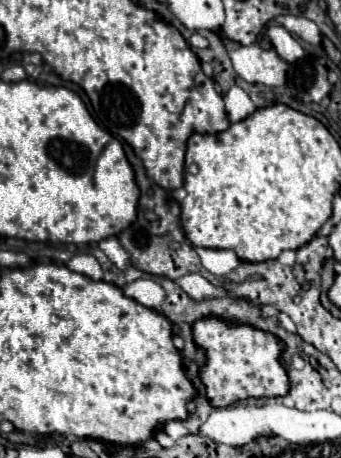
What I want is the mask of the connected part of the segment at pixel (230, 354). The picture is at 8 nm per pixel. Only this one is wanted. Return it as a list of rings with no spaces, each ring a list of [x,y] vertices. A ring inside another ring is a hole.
[[[216,316],[196,320],[192,324],[192,336],[194,346],[206,354],[206,362],[198,372],[212,406],[230,406],[246,398],[276,398],[288,394],[290,380],[282,362],[284,342],[278,336],[250,324],[232,324]]]

